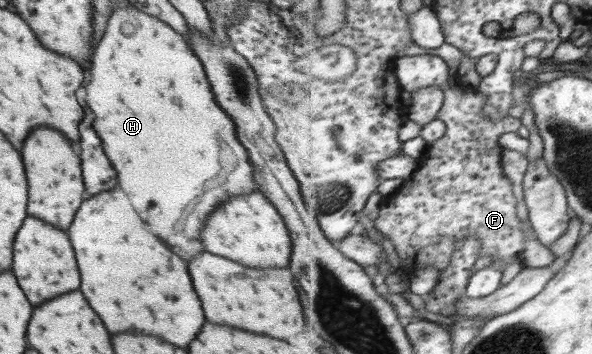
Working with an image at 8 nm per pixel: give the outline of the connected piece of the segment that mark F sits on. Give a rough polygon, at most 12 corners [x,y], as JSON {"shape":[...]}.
{"shape":[[402,56],[402,90],[438,85],[447,130],[374,220],[404,265],[440,272],[474,235],[522,263],[525,233],[486,96],[440,56]]}

